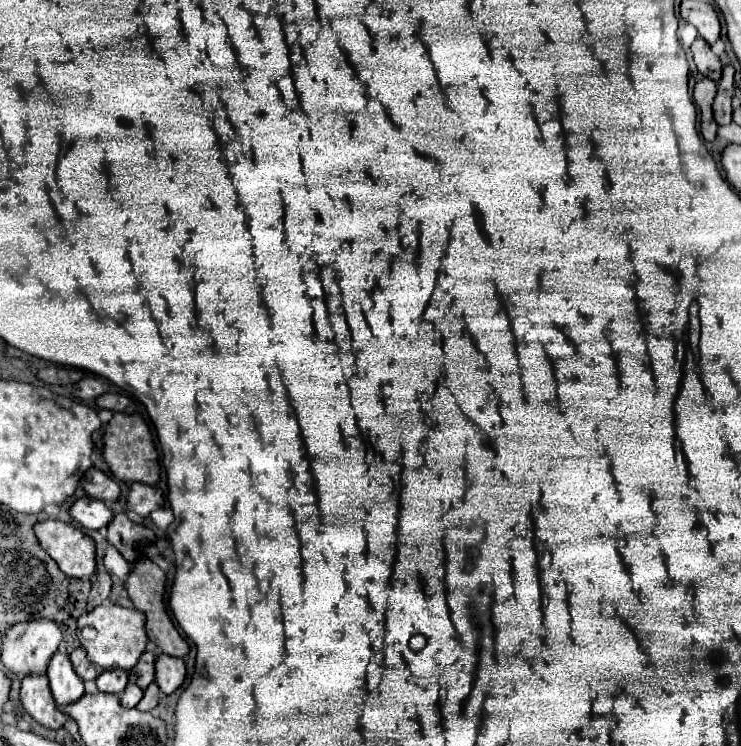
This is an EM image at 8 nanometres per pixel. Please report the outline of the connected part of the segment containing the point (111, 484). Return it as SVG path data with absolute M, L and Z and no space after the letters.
M95 468L85 472L85 476L81 480L81 488L85 490L87 496L103 500L103 502L117 502L119 494L121 494L119 484L111 476L107 476L105 472L99 472Z

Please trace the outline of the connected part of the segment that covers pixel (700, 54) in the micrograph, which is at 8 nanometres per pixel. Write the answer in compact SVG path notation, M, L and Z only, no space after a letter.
M697 38L695 44L691 46L691 52L693 52L693 60L695 60L699 72L703 76L719 82L719 78L721 78L721 60L711 52L709 44L703 38Z

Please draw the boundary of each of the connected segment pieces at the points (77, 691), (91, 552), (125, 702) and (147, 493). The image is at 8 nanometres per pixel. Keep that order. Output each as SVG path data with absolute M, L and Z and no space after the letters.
M61 650L55 652L55 656L49 660L49 666L47 666L47 678L51 684L53 698L59 706L77 702L85 694L83 680L75 674L67 652L61 652Z
M47 520L35 526L35 534L45 552L71 578L91 578L95 574L95 542L73 524Z
M127 684L127 688L121 692L121 706L123 708L135 708L143 696L143 690L135 684Z
M135 482L127 496L127 508L143 518L147 518L153 510L157 510L163 504L163 492L157 486L147 486Z

